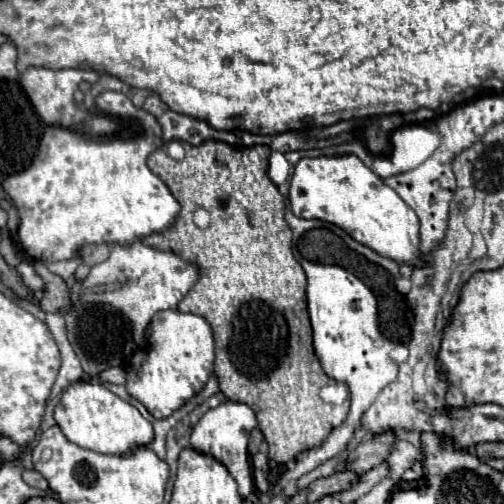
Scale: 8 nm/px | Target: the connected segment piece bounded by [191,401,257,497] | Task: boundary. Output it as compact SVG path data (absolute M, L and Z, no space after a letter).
M223 401L219 407L209 409L199 419L199 423L195 425L191 433L191 447L219 459L229 469L229 473L235 477L241 497L247 497L253 491L253 475L251 475L251 465L249 465L247 443L255 427L257 427L257 417L249 405L237 403L237 401Z

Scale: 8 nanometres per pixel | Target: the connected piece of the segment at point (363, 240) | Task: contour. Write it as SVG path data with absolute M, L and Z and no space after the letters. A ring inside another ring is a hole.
M357 155L303 157L289 185L291 211L301 219L321 219L341 227L361 245L397 263L419 265L419 217Z

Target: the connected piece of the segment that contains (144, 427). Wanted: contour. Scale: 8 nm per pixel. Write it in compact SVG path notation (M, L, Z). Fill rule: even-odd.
M85 379L71 383L61 393L61 399L53 411L53 417L59 429L63 431L63 435L71 443L97 453L127 455L133 447L147 445L153 439L151 423L143 419L143 415L133 405L129 405L127 401L111 393L105 385L85 381Z

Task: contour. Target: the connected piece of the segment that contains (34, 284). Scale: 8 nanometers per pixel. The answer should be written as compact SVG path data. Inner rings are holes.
M21 263L17 267L19 275L23 277L23 283L31 289L31 291L43 291L45 289L45 283L41 281L41 277L35 273L35 269L29 265L29 263Z

